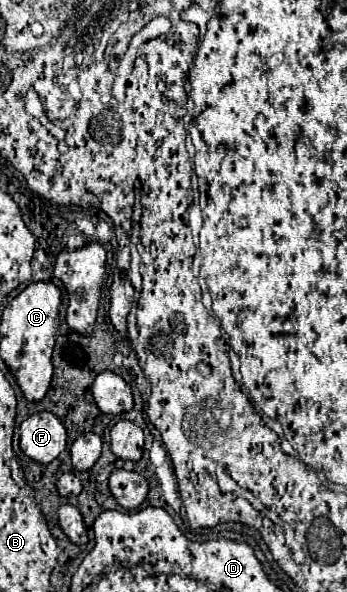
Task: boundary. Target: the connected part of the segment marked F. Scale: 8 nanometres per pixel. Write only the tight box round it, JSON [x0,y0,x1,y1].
[21,411,67,463]

